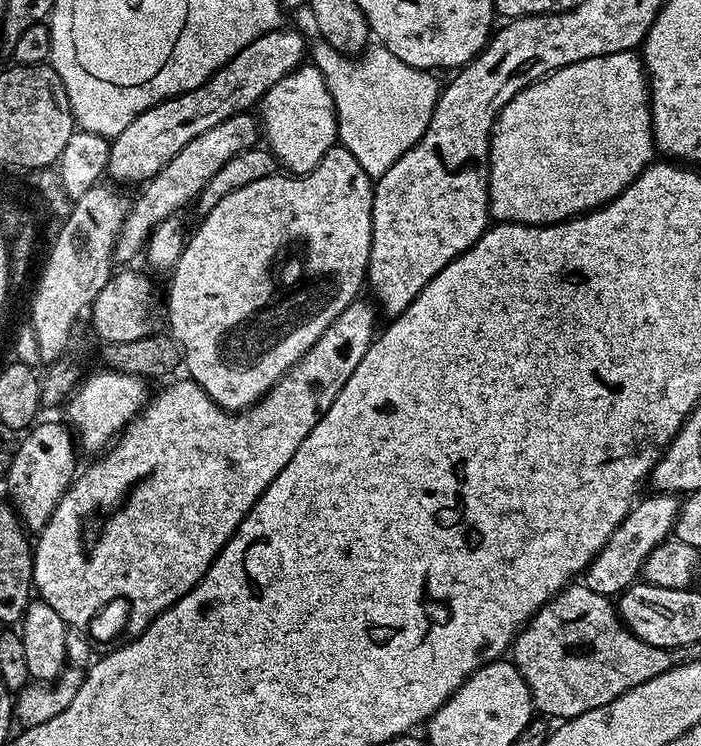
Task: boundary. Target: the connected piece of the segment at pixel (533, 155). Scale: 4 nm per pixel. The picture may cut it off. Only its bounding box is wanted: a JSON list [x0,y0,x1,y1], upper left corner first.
[488,51,654,224]

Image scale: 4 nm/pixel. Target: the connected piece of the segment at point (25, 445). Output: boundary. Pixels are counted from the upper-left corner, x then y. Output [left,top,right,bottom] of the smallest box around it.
[6,420,78,534]

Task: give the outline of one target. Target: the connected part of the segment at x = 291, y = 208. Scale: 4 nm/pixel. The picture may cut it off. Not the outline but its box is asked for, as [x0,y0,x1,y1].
[168,146,374,388]

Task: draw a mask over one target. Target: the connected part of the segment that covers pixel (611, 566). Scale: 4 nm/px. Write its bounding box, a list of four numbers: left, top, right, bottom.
[586,493,679,594]

